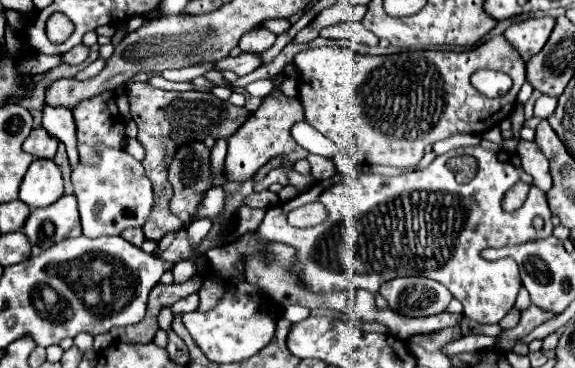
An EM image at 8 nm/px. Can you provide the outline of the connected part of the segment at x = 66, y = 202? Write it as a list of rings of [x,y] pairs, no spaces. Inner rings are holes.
[[[64,195],[44,209],[34,209],[22,231],[32,245],[38,245],[42,249],[48,249],[50,245],[68,237],[80,237],[82,227],[76,197]]]

